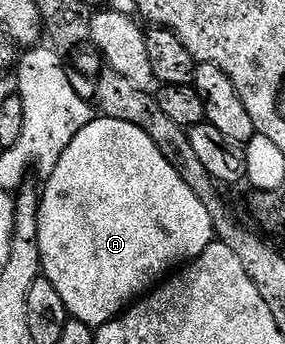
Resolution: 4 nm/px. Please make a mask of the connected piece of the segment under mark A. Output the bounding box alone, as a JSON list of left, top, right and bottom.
[37,116,215,327]

